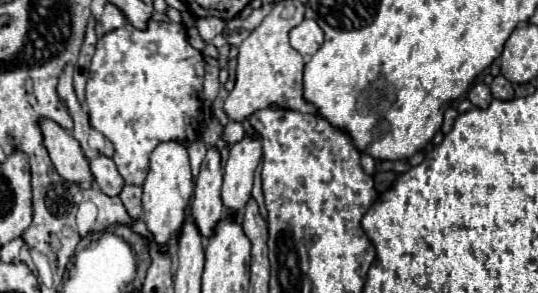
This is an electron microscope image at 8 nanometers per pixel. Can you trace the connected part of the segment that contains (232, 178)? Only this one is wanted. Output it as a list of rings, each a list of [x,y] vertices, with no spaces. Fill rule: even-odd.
[[[246,135],[240,143],[232,145],[230,147],[230,155],[228,155],[228,161],[224,165],[224,185],[222,185],[222,203],[226,205],[226,213],[238,213],[244,209],[246,201],[250,199],[250,191],[252,191],[252,177],[254,177],[254,171],[260,163],[260,157],[262,157],[262,145],[258,139]]]

